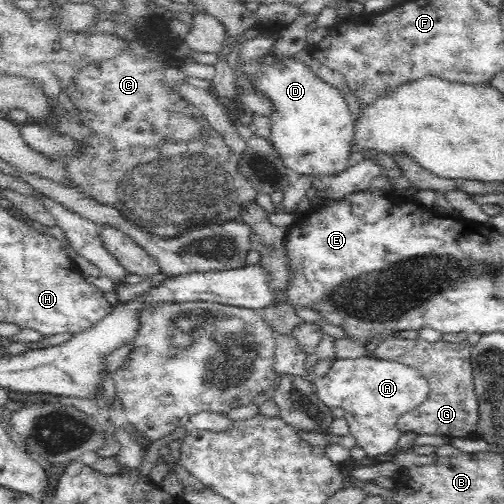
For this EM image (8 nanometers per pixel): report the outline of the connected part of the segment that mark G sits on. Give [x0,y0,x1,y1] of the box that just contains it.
[373,338,480,438]

